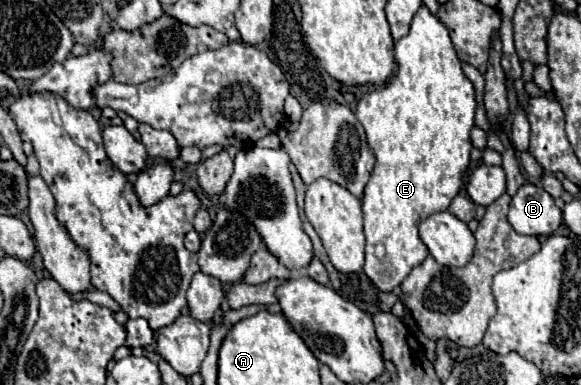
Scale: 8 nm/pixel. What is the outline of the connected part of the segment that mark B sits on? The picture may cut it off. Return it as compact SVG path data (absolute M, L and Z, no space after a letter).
M528 182L512 198L508 222L518 234L548 236L562 224L562 210L544 188Z

